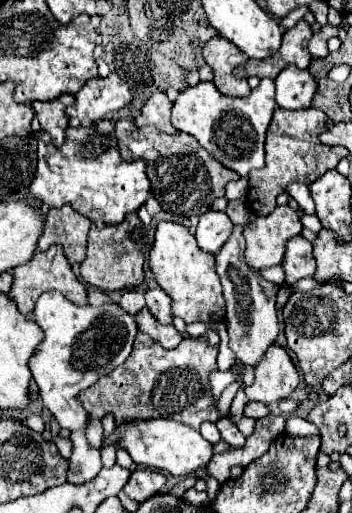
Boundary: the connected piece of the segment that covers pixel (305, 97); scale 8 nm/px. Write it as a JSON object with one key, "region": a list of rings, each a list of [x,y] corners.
{"region":[[[288,65],[288,69],[276,77],[276,103],[282,109],[308,109],[314,91],[316,81],[308,69],[302,71],[296,69],[296,65]]]}

